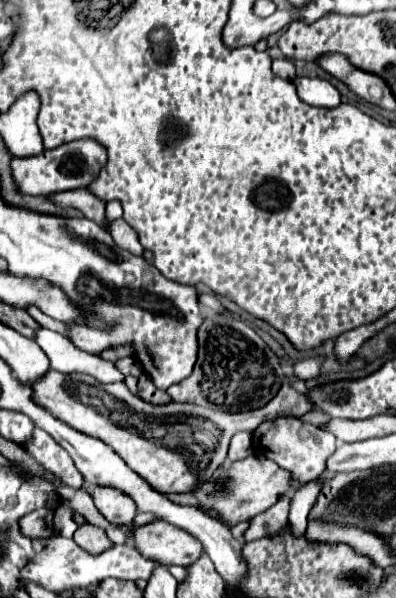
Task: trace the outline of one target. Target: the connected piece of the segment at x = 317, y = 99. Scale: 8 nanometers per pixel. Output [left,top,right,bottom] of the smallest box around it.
[296,78,340,108]

